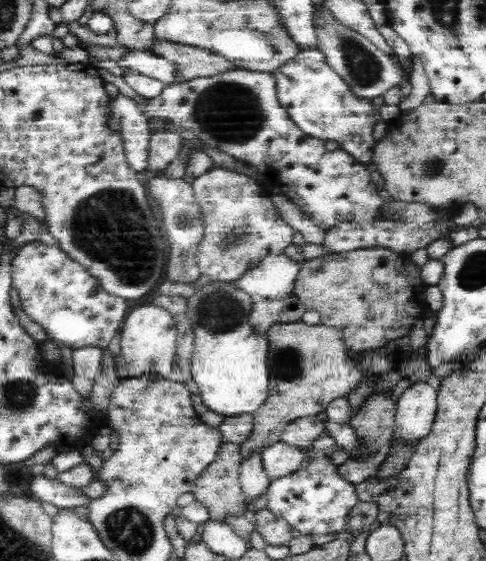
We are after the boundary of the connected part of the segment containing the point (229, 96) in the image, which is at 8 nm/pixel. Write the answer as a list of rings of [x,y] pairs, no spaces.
[[[235,69],[215,76],[195,77],[193,80],[164,86],[159,96],[151,99],[139,96],[122,76],[115,76],[107,70],[98,70],[98,72],[106,85],[112,83],[119,93],[132,98],[148,118],[162,118],[177,126],[188,128],[201,140],[217,145],[221,152],[247,162],[259,174],[263,176],[275,174],[277,180],[289,188],[291,196],[288,199],[293,201],[323,231],[326,232],[339,222],[355,221],[358,224],[373,225],[381,216],[381,208],[385,206],[385,202],[372,181],[368,167],[341,148],[334,151],[325,150],[323,140],[304,134],[292,122],[288,112],[280,106],[279,99],[276,98],[276,80],[271,72]]]

